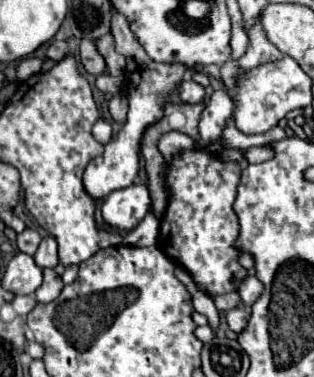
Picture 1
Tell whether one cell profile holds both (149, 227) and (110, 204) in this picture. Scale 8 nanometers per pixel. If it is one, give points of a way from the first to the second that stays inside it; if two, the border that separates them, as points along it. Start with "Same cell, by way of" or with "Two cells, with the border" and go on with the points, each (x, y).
Two cells, with the border (123, 233), (131, 232), (148, 215), (148, 212), (150, 210)

